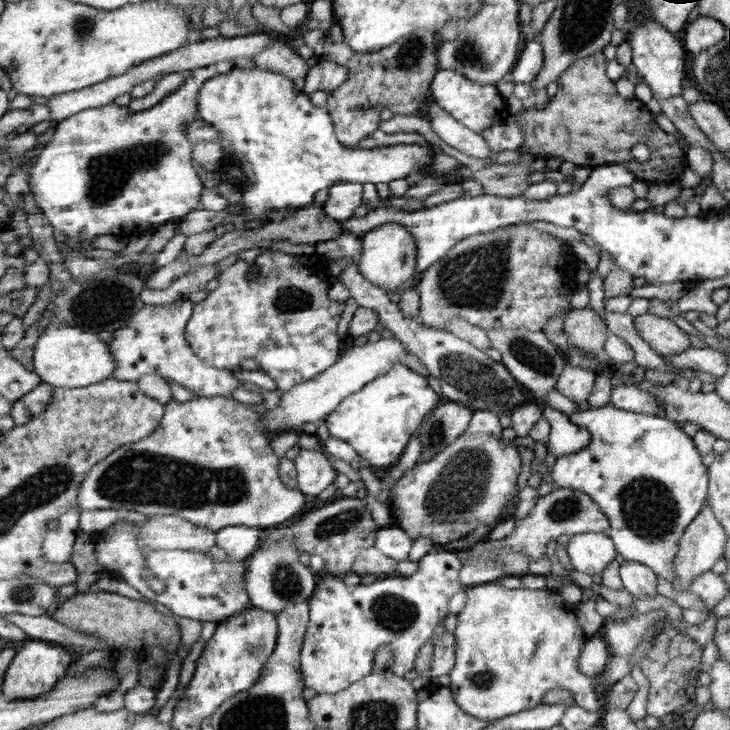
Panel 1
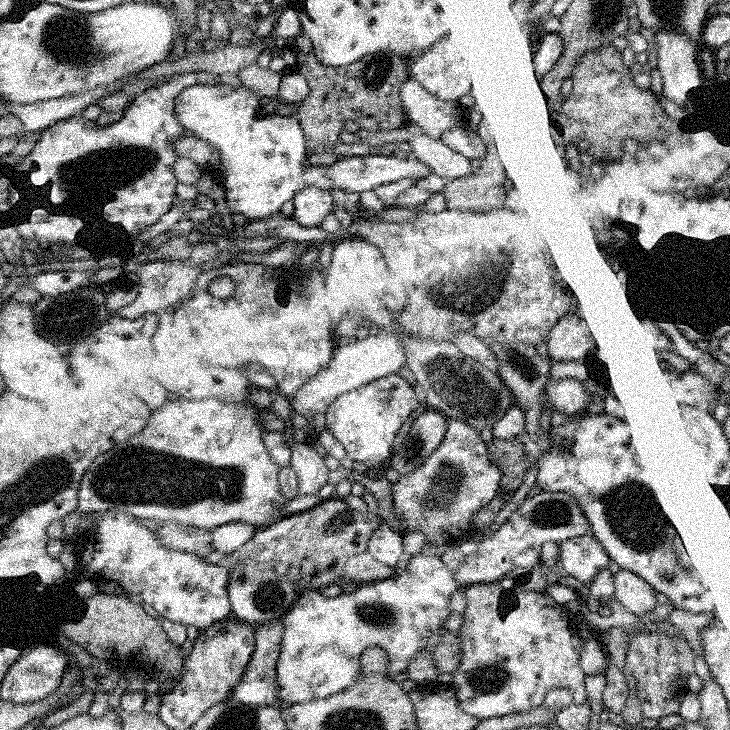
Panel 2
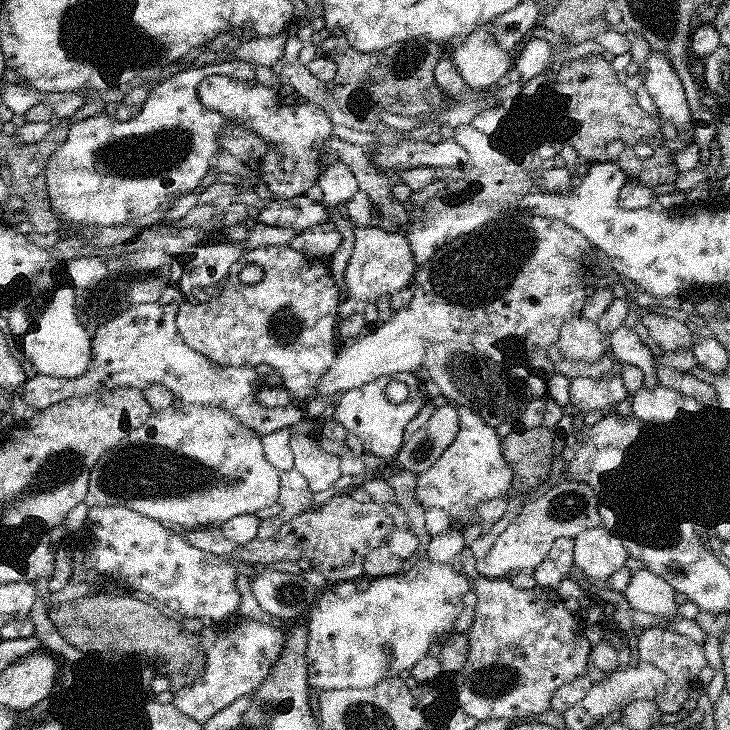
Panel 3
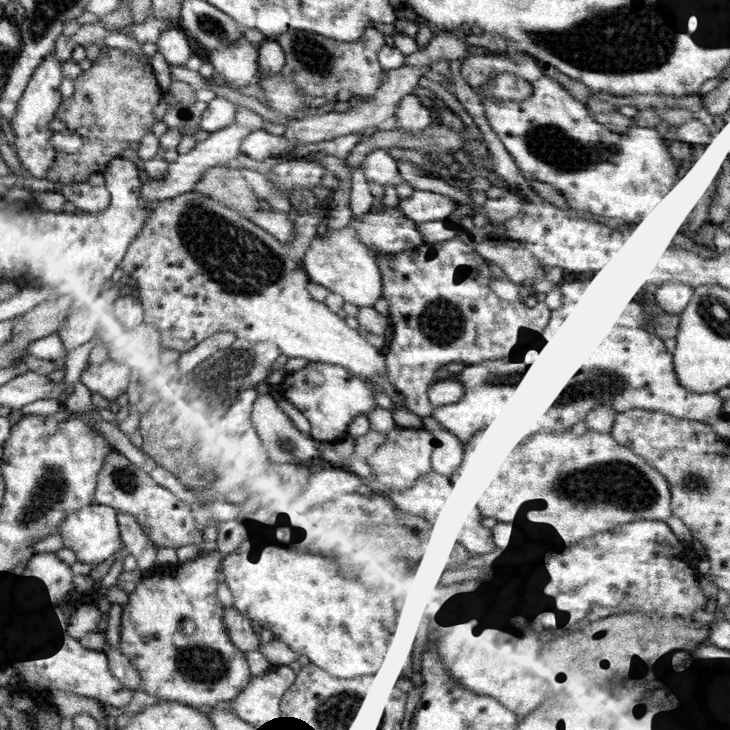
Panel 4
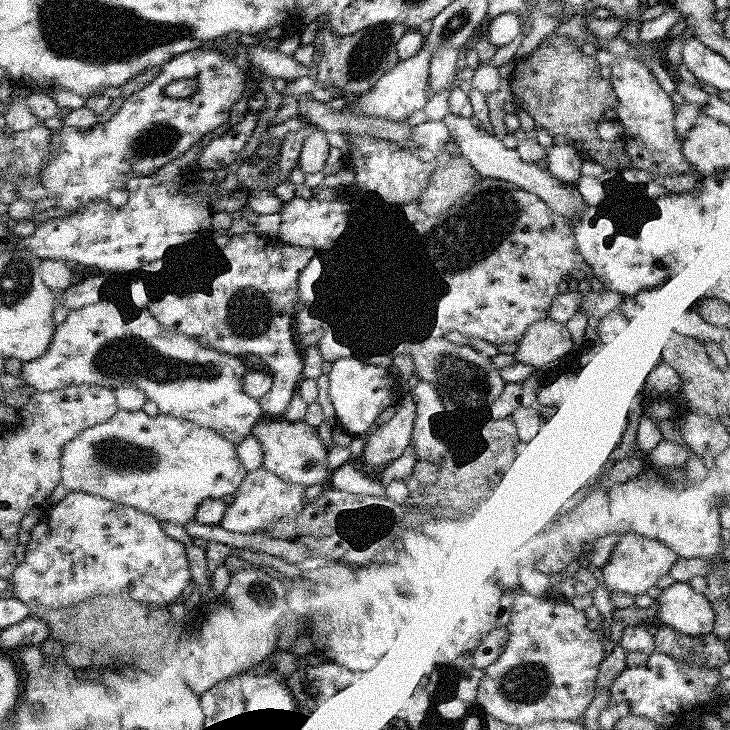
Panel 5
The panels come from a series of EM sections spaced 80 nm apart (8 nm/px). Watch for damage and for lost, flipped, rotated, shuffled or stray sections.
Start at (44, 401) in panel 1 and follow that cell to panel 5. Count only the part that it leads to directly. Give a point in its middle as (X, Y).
(103, 344)

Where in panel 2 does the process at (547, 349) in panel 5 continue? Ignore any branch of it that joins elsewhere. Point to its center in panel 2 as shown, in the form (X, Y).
(574, 339)

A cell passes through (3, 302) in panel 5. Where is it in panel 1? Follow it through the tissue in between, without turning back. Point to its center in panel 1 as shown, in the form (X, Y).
(68, 357)

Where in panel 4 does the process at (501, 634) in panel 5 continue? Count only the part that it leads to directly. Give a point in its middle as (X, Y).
(239, 631)

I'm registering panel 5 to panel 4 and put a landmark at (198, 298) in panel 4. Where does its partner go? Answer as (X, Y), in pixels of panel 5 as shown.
(490, 291)

